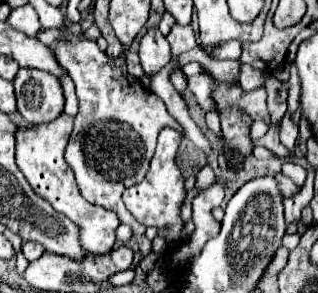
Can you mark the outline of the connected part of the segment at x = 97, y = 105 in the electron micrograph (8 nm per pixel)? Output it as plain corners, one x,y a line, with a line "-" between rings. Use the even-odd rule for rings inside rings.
62,36
56,42
54,54
56,54
58,64
72,76
72,80
76,84
76,96
80,100
80,110
76,114
74,130
72,130
72,136
70,136
70,142
68,142
66,154
64,154
68,166
72,168
72,172
76,176
78,188
88,202
116,212
122,224
128,224
134,234
142,236
146,232
146,226
142,226
128,212
128,208
122,202
122,192
126,188
138,184
140,180
144,180
148,166
150,166
150,160
154,156
154,142
156,142
160,128
178,126
178,124
172,120
172,116
168,116
164,102
158,96
154,96
152,92
148,92
140,84
140,80
132,78
132,82
130,82
124,56
112,58
106,52
102,52
94,40
84,40
82,36

